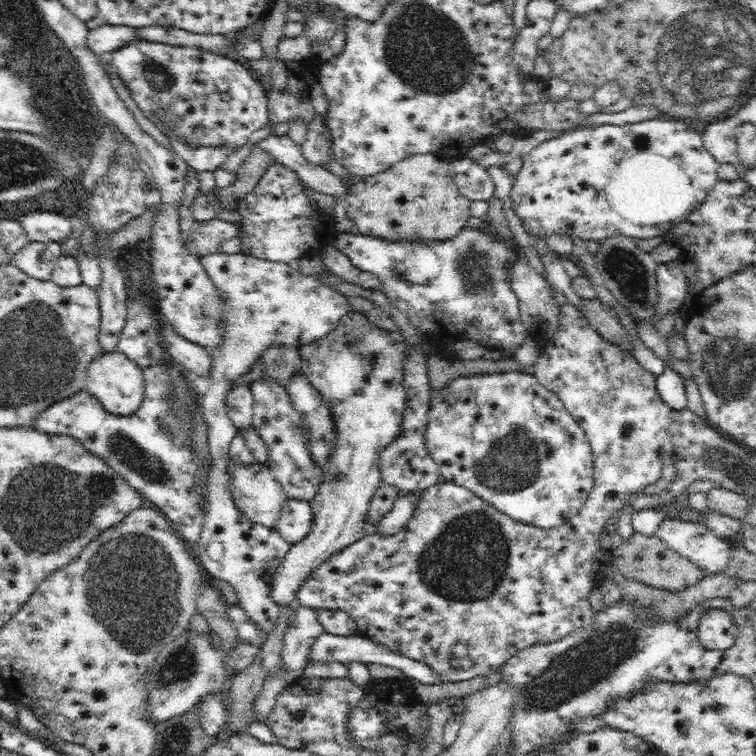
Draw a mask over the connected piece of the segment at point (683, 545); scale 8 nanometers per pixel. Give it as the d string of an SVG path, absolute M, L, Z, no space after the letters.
M667 518L658 526L656 536L661 538L668 548L675 550L680 556L690 559L700 569L704 569L705 574L713 575L724 571L731 557L730 544L700 521L688 522Z

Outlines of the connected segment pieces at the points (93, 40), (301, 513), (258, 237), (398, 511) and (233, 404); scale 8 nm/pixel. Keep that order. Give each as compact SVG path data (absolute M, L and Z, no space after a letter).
M104 23L95 29L90 29L86 45L94 56L109 57L111 53L126 44L130 44L134 38L137 38L134 28L126 25L111 25Z
M289 498L283 504L274 527L293 545L306 538L312 521L313 514L309 501Z
M274 162L254 190L239 201L238 237L244 255L287 263L320 253L323 247L334 242L337 234L334 217L319 211L317 203L304 191L302 182L294 170Z
M406 492L404 495L396 497L392 510L378 521L377 532L382 536L392 536L400 532L413 517L420 497L421 494L414 494L413 492Z
M250 384L240 385L226 394L226 409L237 430L244 430L253 424L253 394Z

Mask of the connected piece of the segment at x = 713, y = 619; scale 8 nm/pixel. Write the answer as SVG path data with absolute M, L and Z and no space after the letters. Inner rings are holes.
M708 608L699 621L697 635L705 650L724 650L736 644L738 626L724 608Z

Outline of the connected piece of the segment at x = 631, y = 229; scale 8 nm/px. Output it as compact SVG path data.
M656 118L652 120L643 120L636 124L626 124L626 126L614 126L613 124L602 124L602 126L582 126L575 128L571 132L563 133L561 136L550 138L542 142L537 148L534 148L530 154L524 156L524 165L520 172L515 176L512 190L510 190L510 201L512 201L512 210L522 221L522 226L526 229L526 233L530 235L532 240L546 239L553 234L564 233L572 237L588 240L602 241L605 238L622 235L630 236L635 240L644 238L652 238L654 236L663 235L662 232L668 234L669 228L677 225L680 221L684 221L686 216L690 215L694 209L698 209L700 204L706 200L711 188L714 188L719 182L717 169L719 164L716 163L706 149L702 141L702 136L693 127L684 124L684 122L676 122L676 120Z

